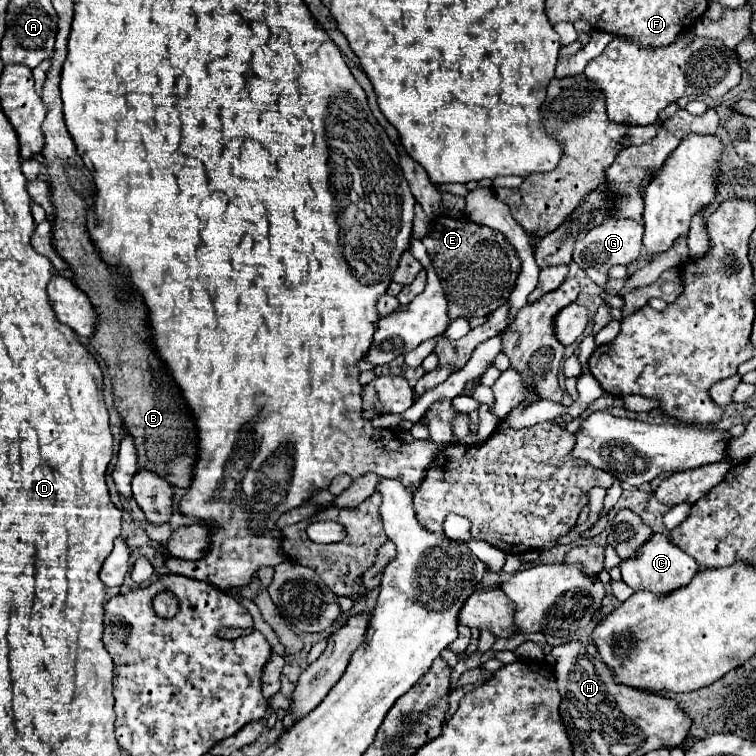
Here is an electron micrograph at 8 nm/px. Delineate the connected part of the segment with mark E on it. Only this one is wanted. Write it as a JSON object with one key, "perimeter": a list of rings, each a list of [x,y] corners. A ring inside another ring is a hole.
{"perimeter":[[[441,215],[433,221],[429,235],[425,235],[421,241],[427,247],[435,273],[441,279],[451,321],[457,317],[471,319],[491,315],[497,307],[507,303],[521,269],[521,261],[503,233],[485,225],[477,225],[467,217],[455,219]]]}

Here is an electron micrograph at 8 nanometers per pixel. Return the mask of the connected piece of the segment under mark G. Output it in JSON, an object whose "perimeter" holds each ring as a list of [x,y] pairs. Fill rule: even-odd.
{"perimeter":[[[607,219],[605,223],[591,229],[581,241],[575,243],[573,263],[577,263],[593,283],[597,283],[599,287],[605,287],[605,283],[609,281],[607,273],[609,273],[611,267],[629,265],[629,263],[639,259],[639,255],[641,255],[641,239],[643,239],[643,225],[639,225],[639,223],[631,221],[631,219],[627,219],[627,221]]]}

